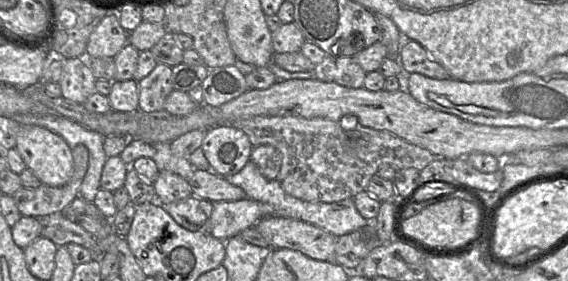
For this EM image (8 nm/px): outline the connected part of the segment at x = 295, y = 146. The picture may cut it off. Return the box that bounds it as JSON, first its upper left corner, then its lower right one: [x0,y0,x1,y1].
[221,116,436,203]

